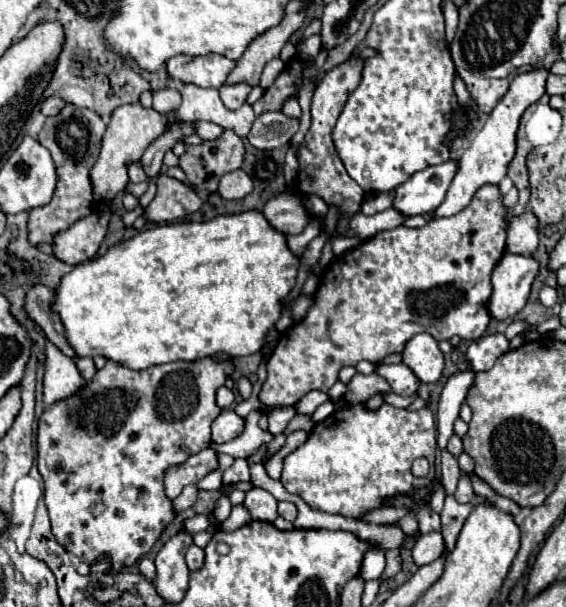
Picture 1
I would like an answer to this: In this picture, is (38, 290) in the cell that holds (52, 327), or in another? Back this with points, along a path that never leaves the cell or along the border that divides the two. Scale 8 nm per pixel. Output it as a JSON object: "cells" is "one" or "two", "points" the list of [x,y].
{"cells":"one","points":[[44,310]]}

